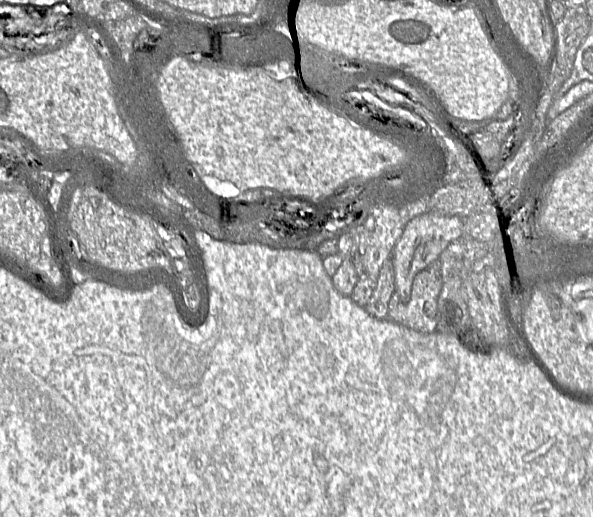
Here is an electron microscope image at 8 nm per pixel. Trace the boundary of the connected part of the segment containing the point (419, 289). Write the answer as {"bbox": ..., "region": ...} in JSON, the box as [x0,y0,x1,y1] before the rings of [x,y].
{"bbox":[385,259,442,333],"region":[[[438,259],[437,264],[429,265],[414,277],[407,302],[402,302],[398,293],[393,292],[385,319],[422,333],[436,331],[437,305],[441,289],[442,277]]]}

